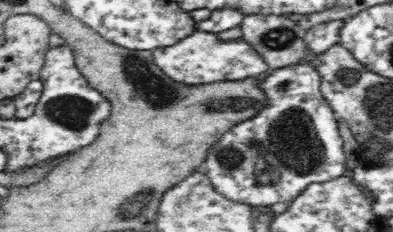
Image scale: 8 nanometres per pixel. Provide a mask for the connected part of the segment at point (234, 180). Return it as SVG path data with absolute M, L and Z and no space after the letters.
M335 20L312 27L304 38L308 50L305 60L287 68L271 70L263 78L253 78L256 79L255 86L265 93L265 109L251 119L231 125L217 141L213 141L201 166L201 173L210 180L215 192L251 207L271 207L275 203L291 203L309 184L349 174L345 168L344 139L340 134L338 118L324 99L320 90L321 73L317 70L317 64L313 64L313 57L319 57L333 45L339 44L341 25L343 20Z

